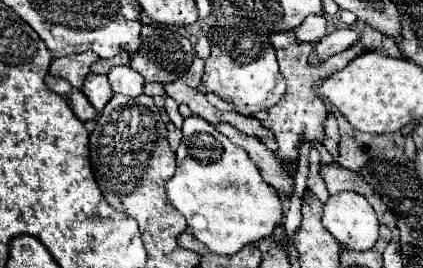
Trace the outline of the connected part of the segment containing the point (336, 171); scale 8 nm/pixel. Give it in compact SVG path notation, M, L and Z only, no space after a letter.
M332 162L332 164L320 164L320 176L322 176L322 180L324 180L330 194L338 194L338 192L344 192L344 190L352 190L352 192L362 194L372 204L376 214L380 218L384 218L386 224L388 224L388 208L386 208L386 204L378 202L378 196L372 192L370 184L366 184L366 180L360 174L344 170L340 164Z

